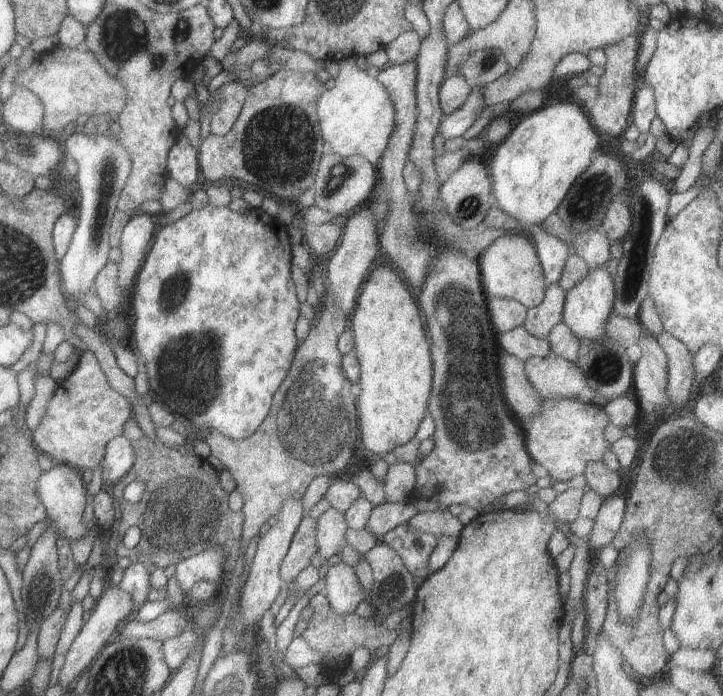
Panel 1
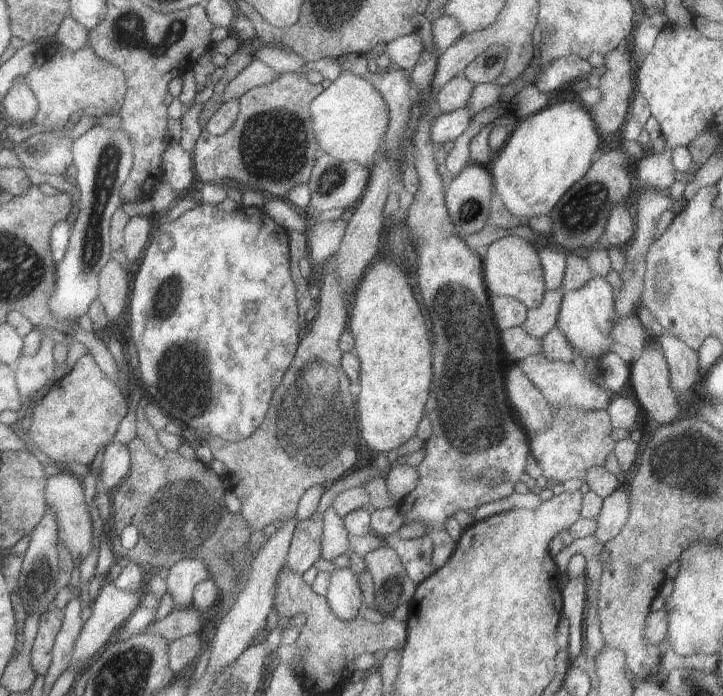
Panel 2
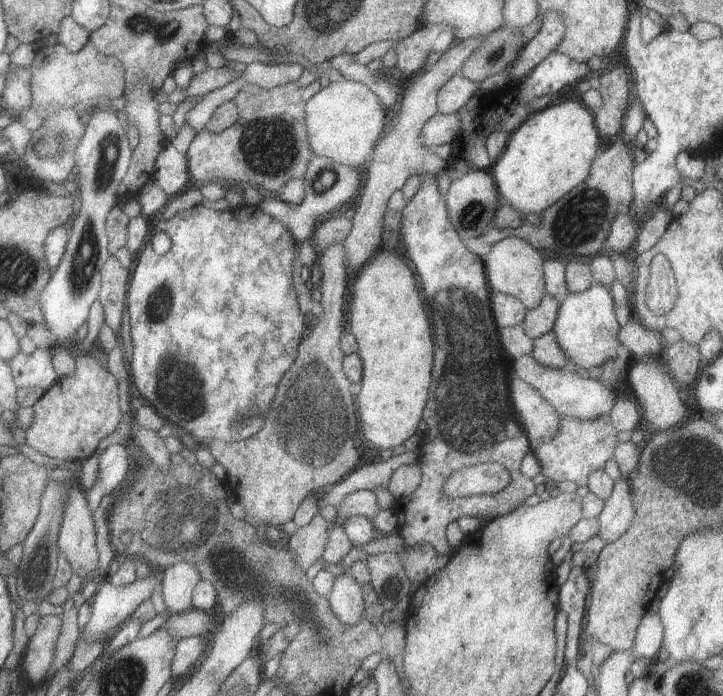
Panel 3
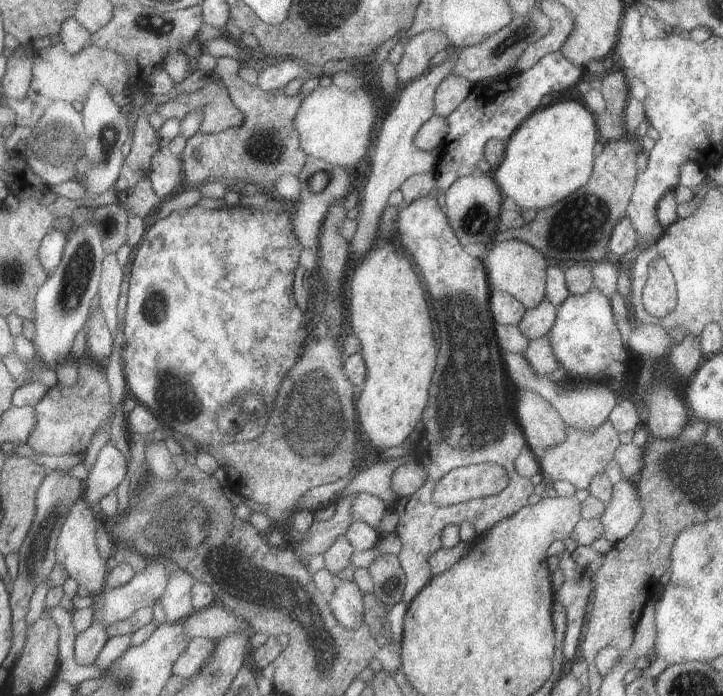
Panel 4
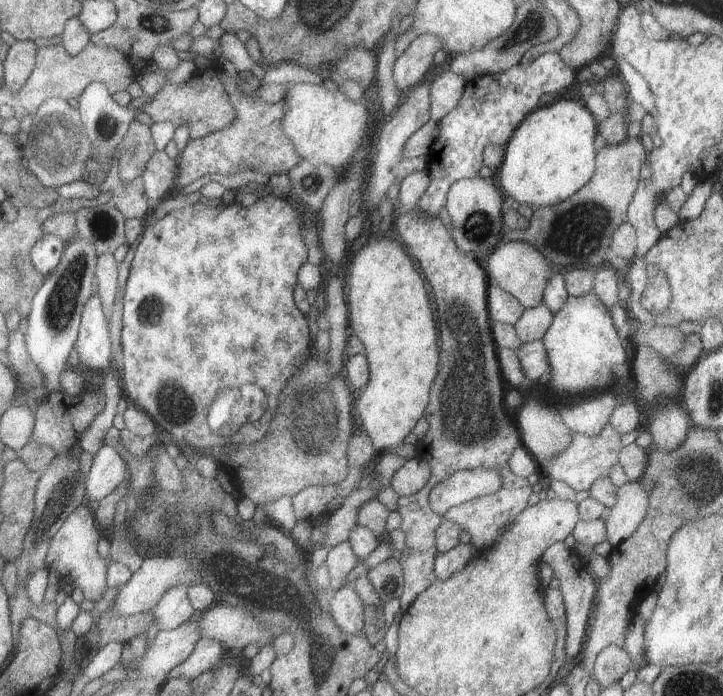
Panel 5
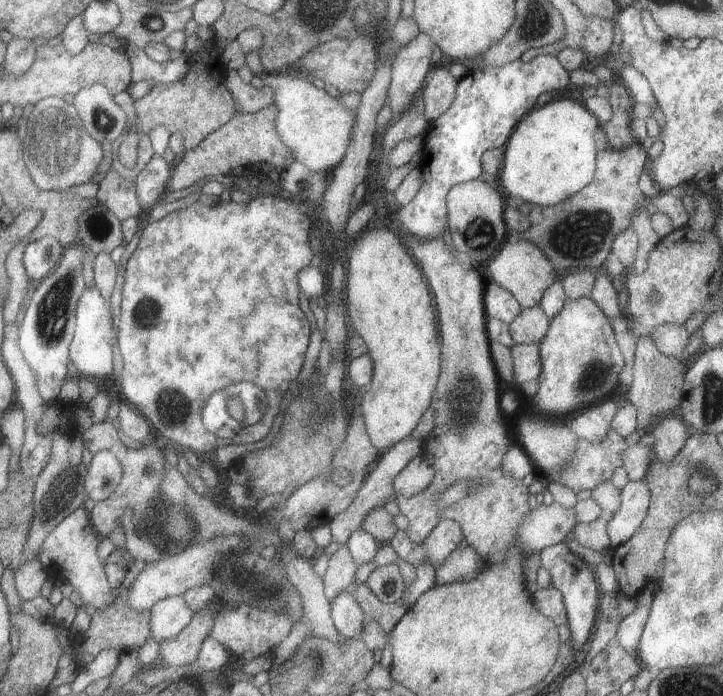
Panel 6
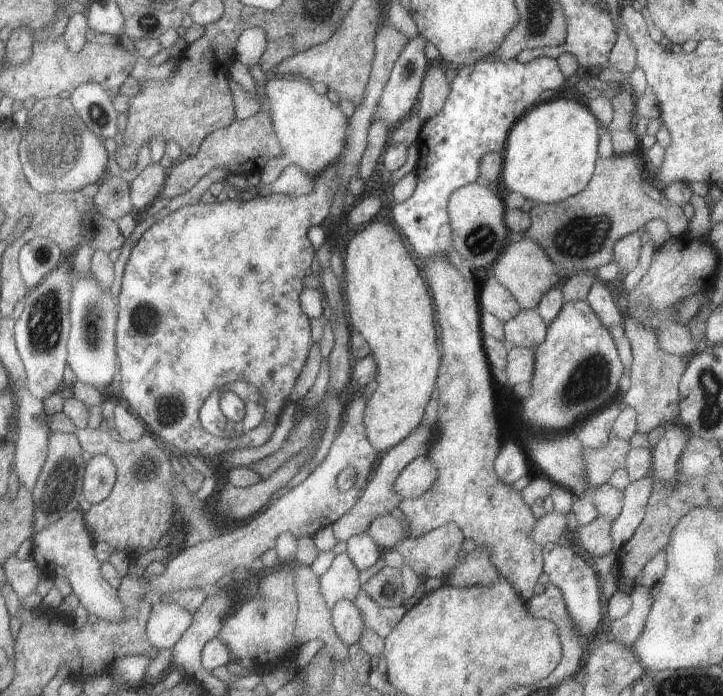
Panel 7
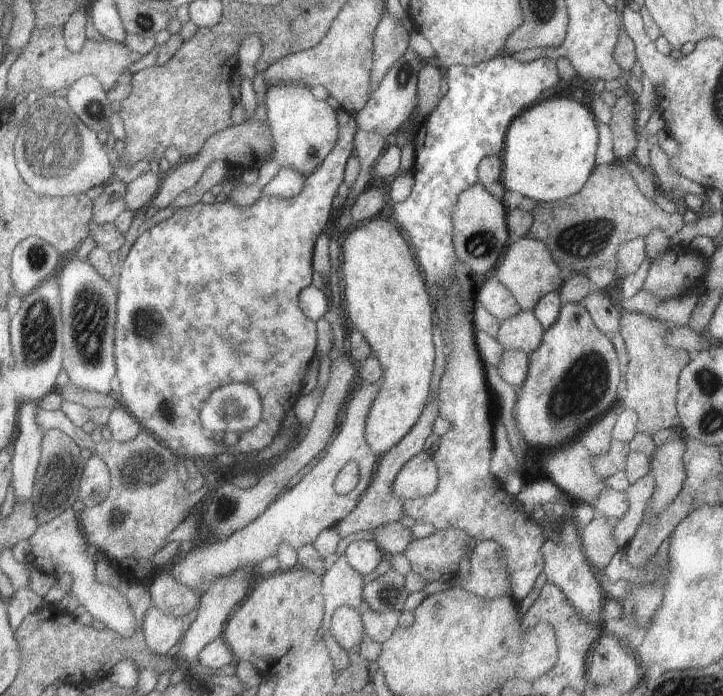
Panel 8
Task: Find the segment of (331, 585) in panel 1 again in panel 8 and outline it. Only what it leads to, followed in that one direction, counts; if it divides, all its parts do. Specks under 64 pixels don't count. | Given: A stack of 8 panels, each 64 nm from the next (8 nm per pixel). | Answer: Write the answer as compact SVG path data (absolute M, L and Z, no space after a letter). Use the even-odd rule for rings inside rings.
M339 604L335 610L333 610L333 616L331 616L331 630L329 630L335 638L335 642L339 646L343 646L347 652L359 642L363 640L365 636L365 628L363 628L363 622L361 622L361 612L353 606L345 606L345 604Z

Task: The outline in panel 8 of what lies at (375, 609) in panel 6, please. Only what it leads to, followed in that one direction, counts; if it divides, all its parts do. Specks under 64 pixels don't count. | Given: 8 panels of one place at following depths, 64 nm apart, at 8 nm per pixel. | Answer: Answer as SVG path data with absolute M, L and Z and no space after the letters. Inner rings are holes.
M363 598L357 604L357 610L361 612L361 622L367 636L373 636L377 642L385 642L389 634L399 626L399 618L403 610L389 610L389 612L375 612Z

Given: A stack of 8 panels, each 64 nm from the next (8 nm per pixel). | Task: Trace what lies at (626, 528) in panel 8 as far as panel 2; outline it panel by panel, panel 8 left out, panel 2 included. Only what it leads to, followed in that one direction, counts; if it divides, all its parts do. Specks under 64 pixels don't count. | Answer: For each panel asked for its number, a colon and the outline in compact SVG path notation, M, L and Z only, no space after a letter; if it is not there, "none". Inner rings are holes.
2: M617 488L613 494L609 494L603 500L601 512L595 518L597 530L593 532L593 536L601 544L611 542L617 536L617 532L627 524L627 518L629 518L629 494L627 490Z
3: M621 478L615 482L611 496L605 500L603 510L597 516L597 520L599 520L597 536L601 540L605 540L607 544L617 540L631 526L633 514L635 514L633 492L631 492L631 486L627 484L627 478Z
4: M621 478L617 484L613 484L611 500L605 504L605 510L599 518L603 524L601 538L609 540L611 544L627 538L637 526L641 512L643 508L637 488L631 484L631 480Z
5: M625 482L615 490L615 504L609 508L609 516L605 518L607 542L615 548L623 540L627 540L639 526L647 514L649 496L643 490L641 482Z
6: M643 480L627 482L621 492L621 504L613 512L611 520L607 522L607 536L611 540L611 548L619 548L619 544L625 544L641 526L641 522L647 516L651 492Z
7: M645 476L637 482L629 482L623 488L623 506L609 524L609 538L615 552L619 552L619 548L631 540L635 530L643 522L649 496L651 496L651 476Z

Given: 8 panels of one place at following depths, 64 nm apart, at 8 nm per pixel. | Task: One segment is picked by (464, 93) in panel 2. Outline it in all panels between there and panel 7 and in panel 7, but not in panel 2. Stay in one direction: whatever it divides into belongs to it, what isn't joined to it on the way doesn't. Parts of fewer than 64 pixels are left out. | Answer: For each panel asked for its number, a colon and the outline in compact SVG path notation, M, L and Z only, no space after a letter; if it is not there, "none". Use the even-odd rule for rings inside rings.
3: M455 74L451 80L447 80L439 92L437 92L437 114L457 114L477 92L477 84L467 80L461 74Z
4: M453 72L439 84L435 90L435 116L451 116L459 104L469 96L469 92L475 88L475 84L463 76L455 76Z
5: M439 72L437 78L431 82L431 120L439 122L445 114L449 114L463 96L467 80L457 76L455 72Z
6: M435 66L431 74L427 74L427 82L421 90L421 96L425 104L425 118L429 120L429 124L443 116L443 112L451 106L451 102L455 100L457 82L459 80L455 80L449 70L439 66Z
7: M429 66L419 92L419 106L415 110L423 124L441 112L449 96L449 90L451 90L451 82L447 80L445 72L439 66Z

